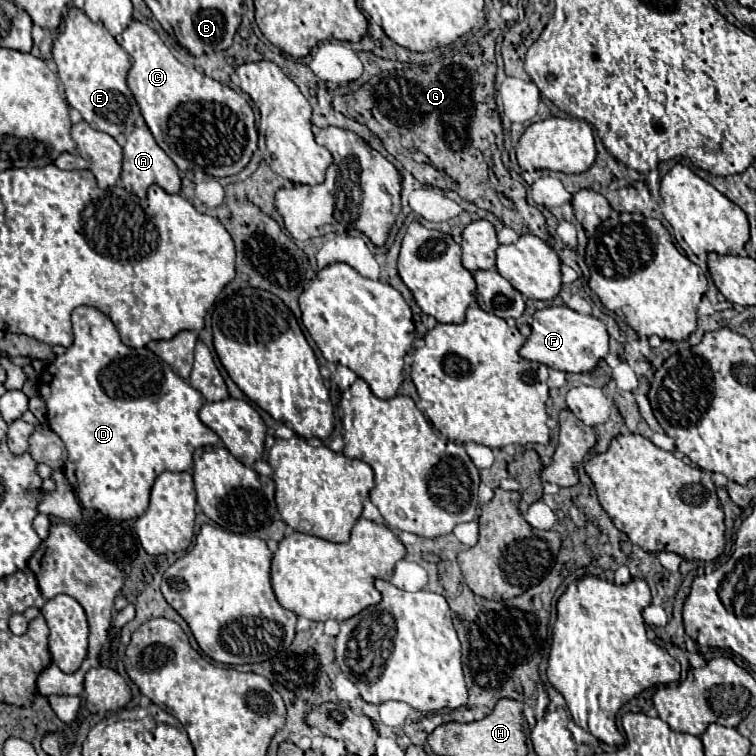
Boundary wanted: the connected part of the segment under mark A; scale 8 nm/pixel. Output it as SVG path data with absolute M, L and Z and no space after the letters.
M139 127L133 129L127 137L127 143L123 147L123 173L121 173L121 181L125 183L125 175L131 187L131 193L135 193L137 197L143 199L143 195L147 193L149 185L159 185L161 189L165 189L167 193L179 193L181 189L181 179L179 179L179 169L177 165L171 161L171 157L155 143L151 131L147 127Z

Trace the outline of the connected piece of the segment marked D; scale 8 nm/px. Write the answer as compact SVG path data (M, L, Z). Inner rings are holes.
M77 307L71 313L71 323L73 323L73 335L75 341L71 347L67 347L67 351L59 357L55 357L55 361L51 365L47 365L47 369L41 373L39 379L39 395L45 401L47 407L47 421L49 427L61 437L61 441L65 443L67 449L67 461L65 461L65 477L71 483L79 503L89 509L89 511L97 511L107 519L113 521L127 521L127 519L137 519L145 513L147 505L149 505L149 491L153 487L153 481L159 473L163 471L187 471L193 467L193 451L197 447L207 447L207 445L221 445L221 439L215 431L211 431L207 425L201 423L201 419L197 417L201 405L203 405L203 397L197 389L193 389L185 379L181 379L177 373L173 373L173 369L169 365L165 365L165 361L161 357L157 357L153 351L149 349L141 349L135 351L133 347L127 347L121 343L119 333L115 329L115 325L111 323L111 319L107 315L103 315L99 309L95 307Z

